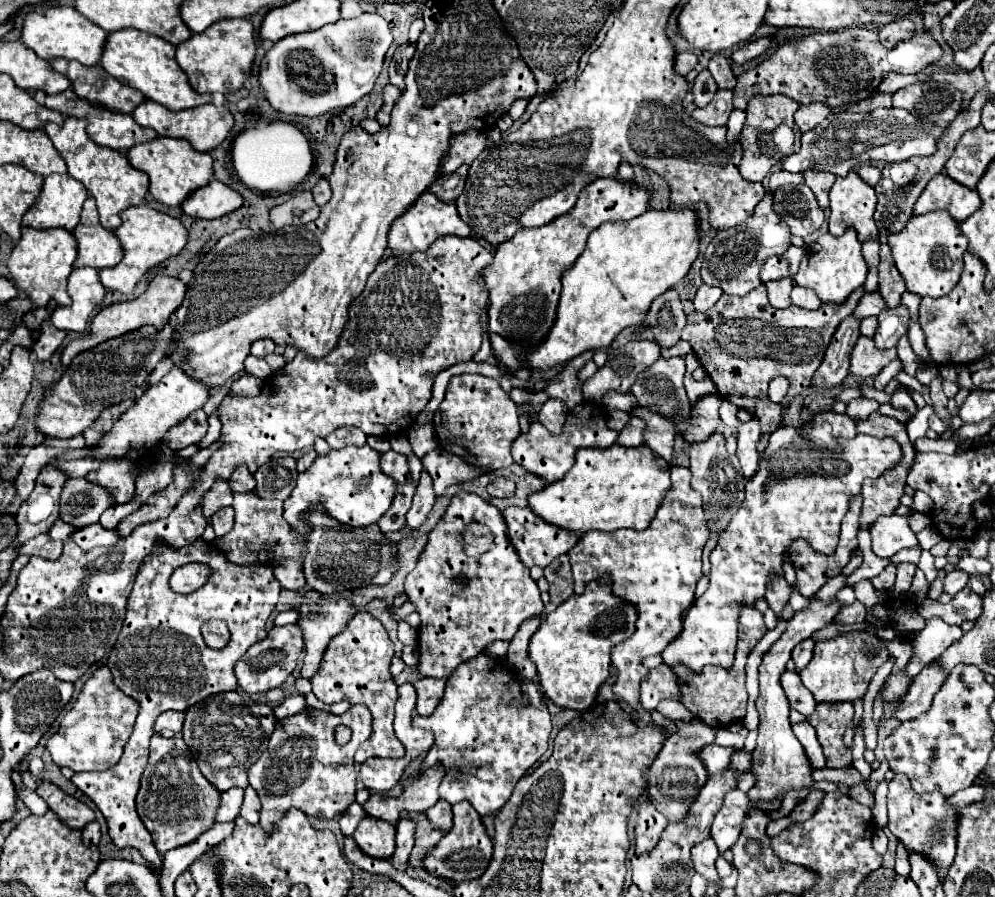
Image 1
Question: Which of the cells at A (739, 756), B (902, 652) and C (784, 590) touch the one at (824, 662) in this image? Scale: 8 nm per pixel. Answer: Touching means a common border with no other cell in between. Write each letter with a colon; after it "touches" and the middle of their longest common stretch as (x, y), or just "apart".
A: apart
B: touches (884, 646)
C: apart

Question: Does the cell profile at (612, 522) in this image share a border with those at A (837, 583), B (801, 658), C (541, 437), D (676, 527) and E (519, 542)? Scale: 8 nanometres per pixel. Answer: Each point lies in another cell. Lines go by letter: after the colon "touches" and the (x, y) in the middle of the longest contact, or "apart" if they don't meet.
A: apart
B: apart
C: touches (574, 459)
D: touches (633, 529)
E: touches (549, 523)

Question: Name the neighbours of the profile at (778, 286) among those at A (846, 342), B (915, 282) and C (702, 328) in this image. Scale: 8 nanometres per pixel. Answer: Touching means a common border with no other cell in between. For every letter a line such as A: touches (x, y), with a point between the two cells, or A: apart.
A: apart
B: apart
C: touches (771, 304)

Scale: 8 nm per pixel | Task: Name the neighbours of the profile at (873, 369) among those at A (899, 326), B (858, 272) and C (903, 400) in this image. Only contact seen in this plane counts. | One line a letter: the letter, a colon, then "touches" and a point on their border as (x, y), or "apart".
A: touches (880, 348)
B: apart
C: apart

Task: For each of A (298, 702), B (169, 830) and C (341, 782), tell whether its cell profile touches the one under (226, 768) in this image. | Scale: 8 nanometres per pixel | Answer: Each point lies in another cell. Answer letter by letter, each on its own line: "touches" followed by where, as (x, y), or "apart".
A: touches (275, 713)
B: touches (197, 764)
C: touches (261, 755)

